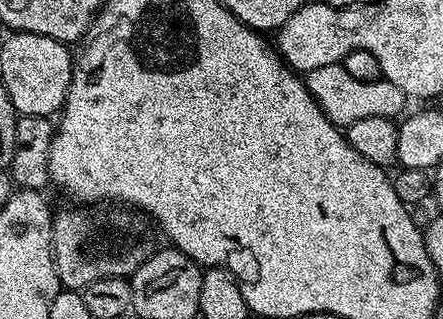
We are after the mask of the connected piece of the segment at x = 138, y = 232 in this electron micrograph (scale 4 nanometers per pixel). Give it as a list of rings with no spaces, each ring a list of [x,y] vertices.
[[[91,208],[75,209],[79,210],[63,210],[60,214],[58,211],[51,223],[55,274],[66,289],[82,291],[93,280],[127,278],[155,253],[157,230],[142,213],[131,208],[99,208],[96,214]]]

